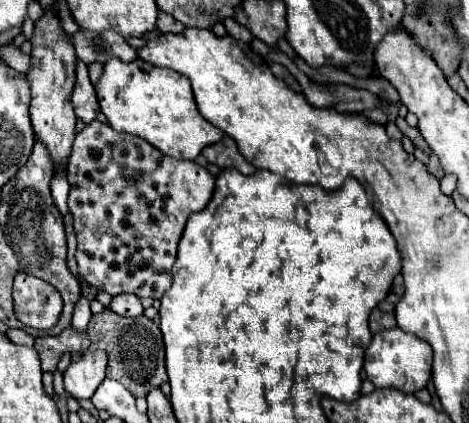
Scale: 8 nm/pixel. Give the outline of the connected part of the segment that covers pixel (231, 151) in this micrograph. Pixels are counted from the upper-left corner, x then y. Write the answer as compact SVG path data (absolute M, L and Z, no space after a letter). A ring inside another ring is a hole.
M226 135L222 141L206 147L206 149L202 151L202 155L204 155L210 163L214 163L214 165L218 165L218 167L234 167L234 169L242 171L242 175L252 175L252 173L256 171L254 165L250 165L250 163L242 157L242 153L238 151L234 139L230 139L228 135Z

